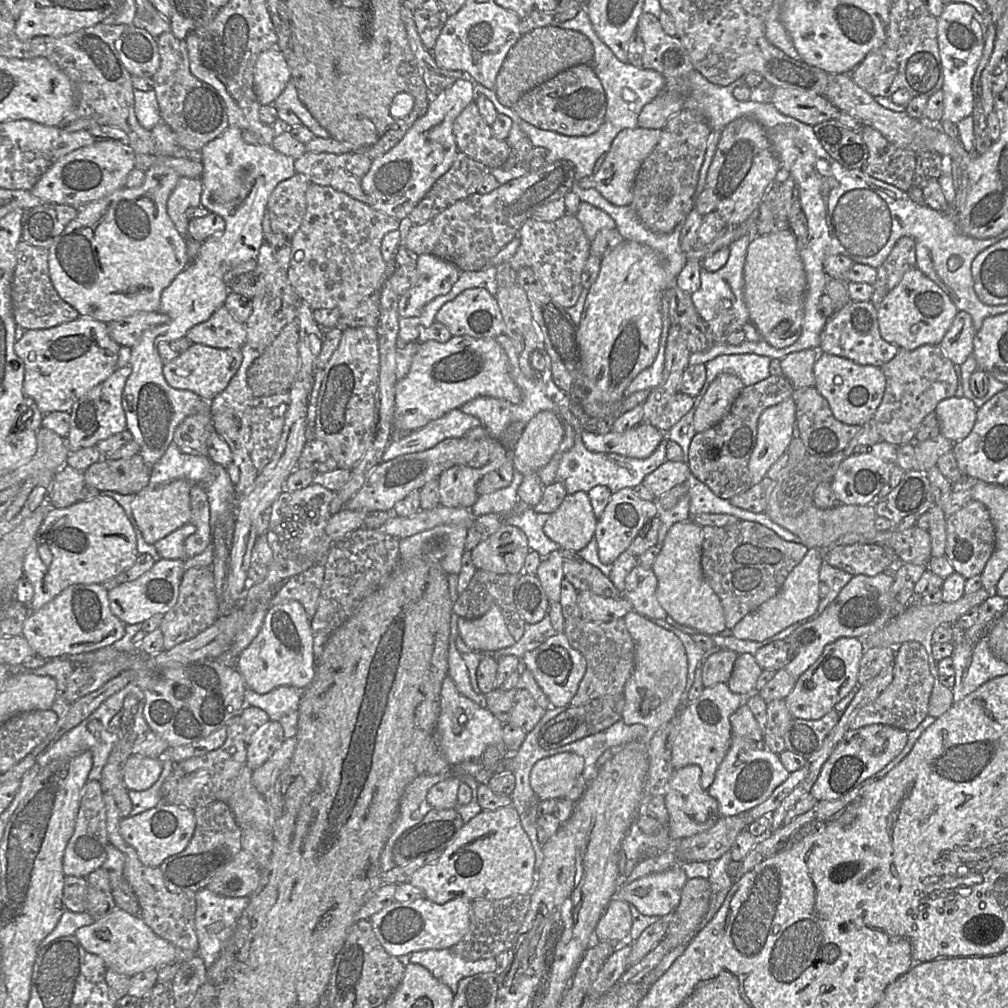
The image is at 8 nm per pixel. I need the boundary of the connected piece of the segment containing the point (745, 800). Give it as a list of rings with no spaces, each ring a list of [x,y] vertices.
[[[746,703],[732,714],[730,722],[732,729],[730,748],[707,790],[709,795],[718,801],[721,817],[745,814],[766,801],[790,776],[779,755],[770,751],[766,745],[763,732]]]

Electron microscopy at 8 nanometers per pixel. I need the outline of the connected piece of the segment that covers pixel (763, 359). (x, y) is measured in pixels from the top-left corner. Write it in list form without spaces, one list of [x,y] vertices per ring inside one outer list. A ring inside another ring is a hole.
[[[751,353],[717,356],[705,364],[706,379],[698,395],[705,393],[713,380],[723,373],[736,375],[744,386],[758,383],[770,376],[770,360],[767,356]]]

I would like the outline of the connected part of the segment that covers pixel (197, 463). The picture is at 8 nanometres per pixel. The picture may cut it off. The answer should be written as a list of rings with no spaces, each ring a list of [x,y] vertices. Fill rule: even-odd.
[[[172,441],[165,454],[152,467],[150,483],[165,484],[179,479],[187,480],[192,485],[203,485],[206,489],[210,504],[210,524],[212,527],[211,544],[201,554],[184,560],[185,571],[192,567],[211,567],[214,559],[214,545],[224,544],[226,547],[229,570],[229,555],[233,544],[236,525],[237,497],[235,484],[231,482],[226,467],[212,462],[211,459],[206,456],[195,456],[183,453]]]

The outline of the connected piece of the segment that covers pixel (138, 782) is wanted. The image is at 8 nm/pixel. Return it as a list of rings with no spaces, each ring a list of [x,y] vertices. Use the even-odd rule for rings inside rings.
[[[131,755],[123,767],[123,782],[128,790],[143,791],[159,778],[164,758]]]

